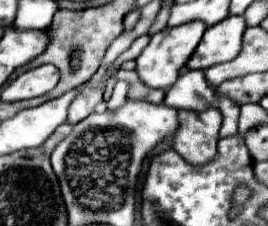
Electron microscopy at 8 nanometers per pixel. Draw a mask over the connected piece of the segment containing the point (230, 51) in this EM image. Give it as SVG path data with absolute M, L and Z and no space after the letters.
M227 16L223 22L205 30L187 68L207 70L213 64L229 62L241 52L241 40L247 24L243 16Z

